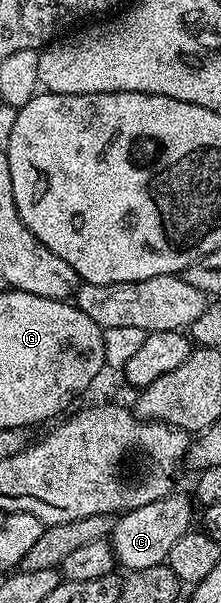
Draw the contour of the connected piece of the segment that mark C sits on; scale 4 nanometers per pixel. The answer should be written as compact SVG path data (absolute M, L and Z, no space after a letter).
M173 492L162 500L151 501L142 508L124 511L116 518L110 541L117 563L127 571L141 570L161 565L167 561L168 554L181 536L193 527L191 497Z

